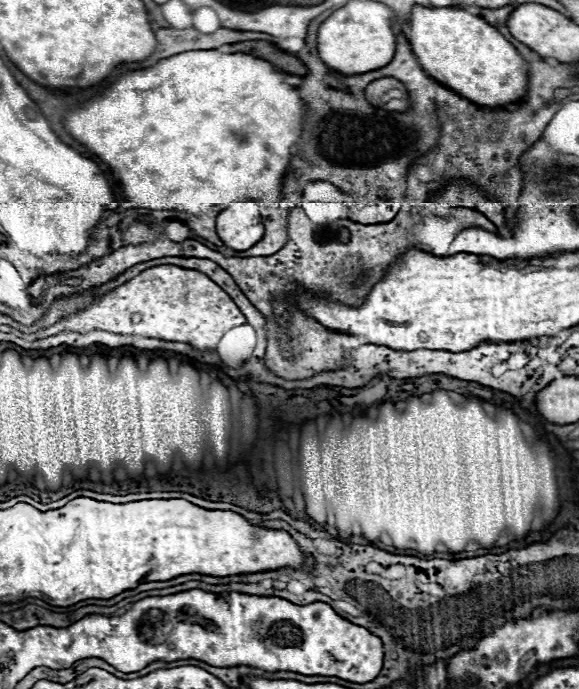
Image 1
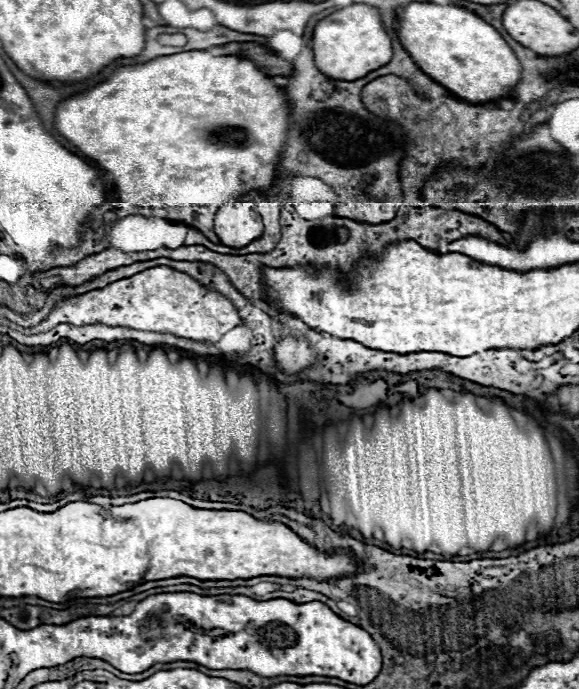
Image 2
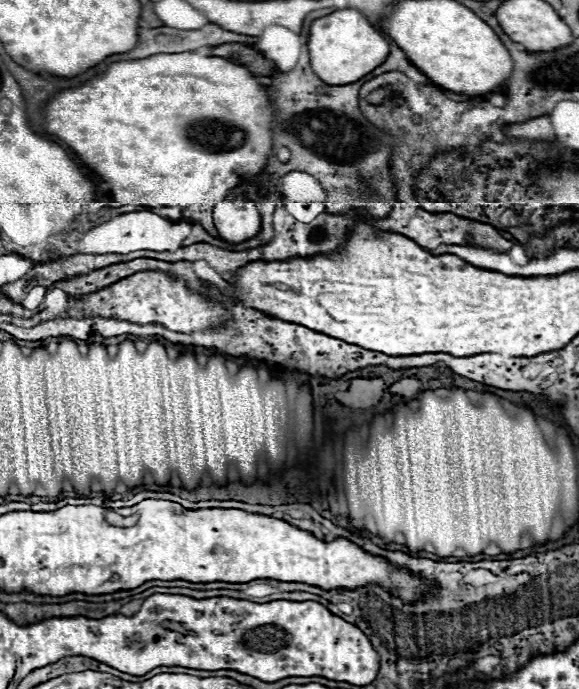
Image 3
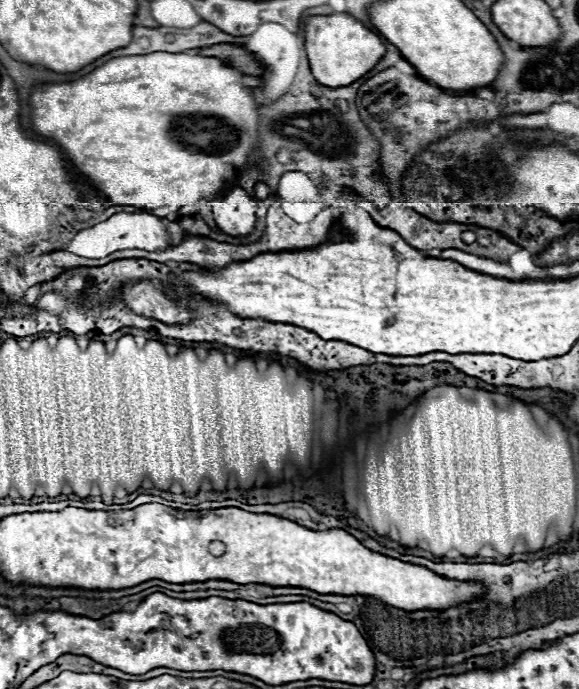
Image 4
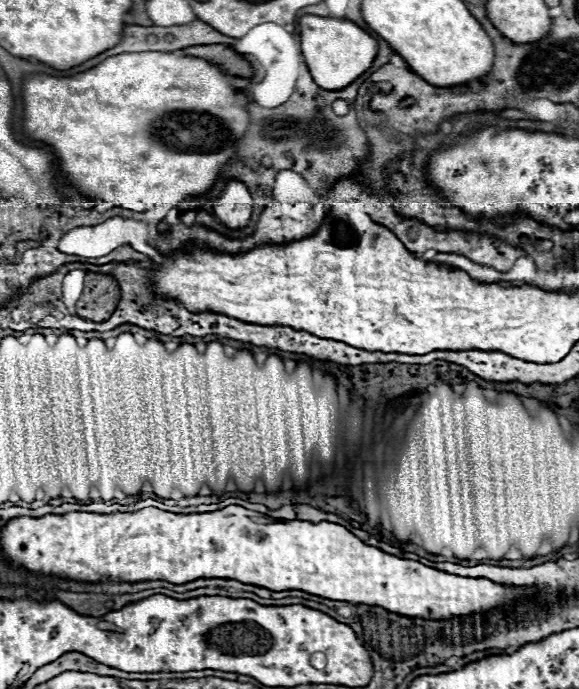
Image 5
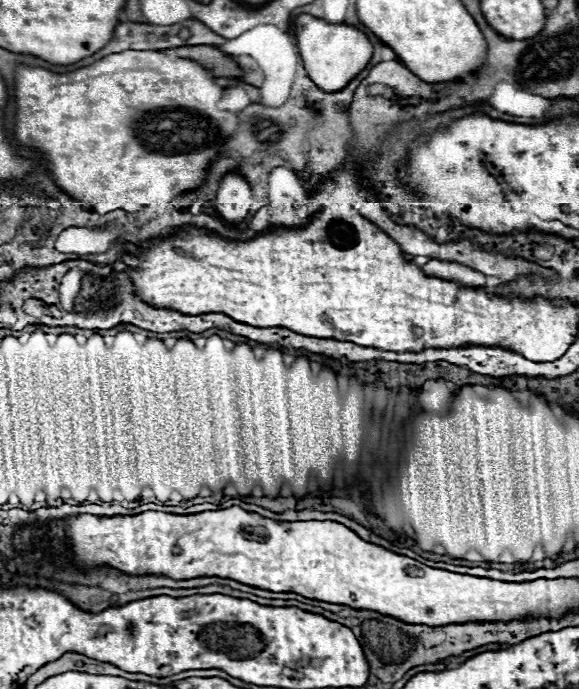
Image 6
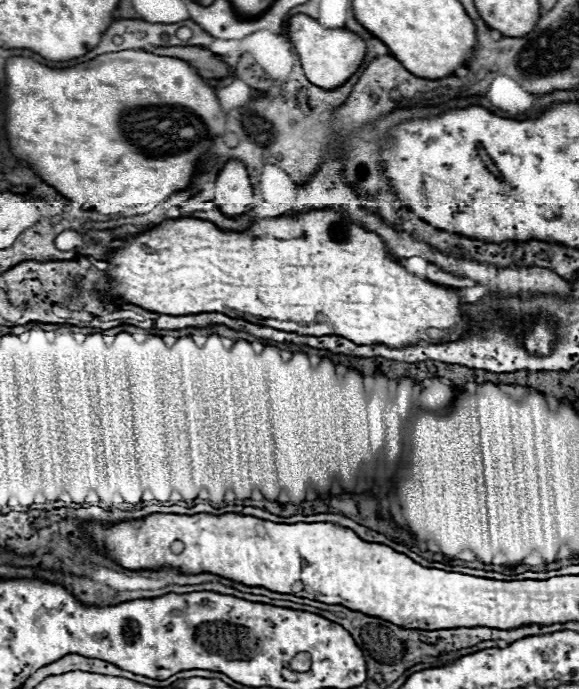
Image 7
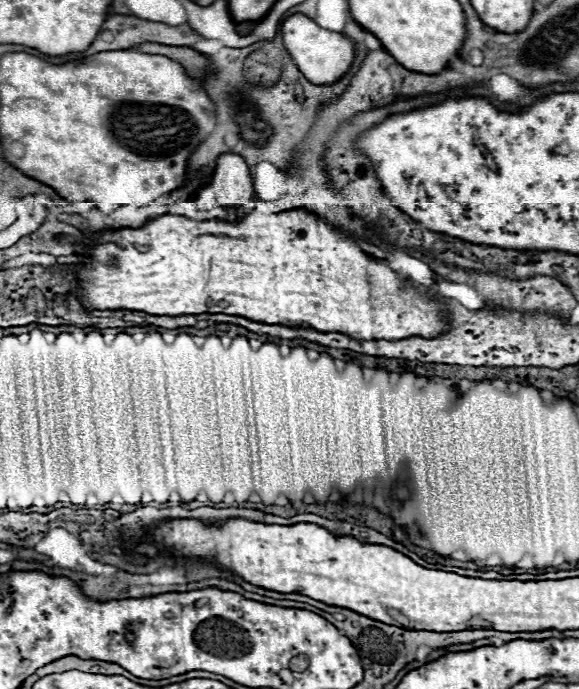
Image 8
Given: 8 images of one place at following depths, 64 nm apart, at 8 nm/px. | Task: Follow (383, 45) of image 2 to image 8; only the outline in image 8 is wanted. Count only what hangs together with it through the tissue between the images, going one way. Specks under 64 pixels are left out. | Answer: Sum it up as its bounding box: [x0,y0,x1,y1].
[282,14,356,86]

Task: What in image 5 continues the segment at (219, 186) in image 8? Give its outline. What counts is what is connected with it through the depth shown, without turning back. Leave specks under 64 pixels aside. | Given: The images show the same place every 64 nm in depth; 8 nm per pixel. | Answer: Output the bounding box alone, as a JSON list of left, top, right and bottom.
[212,180,254,230]

